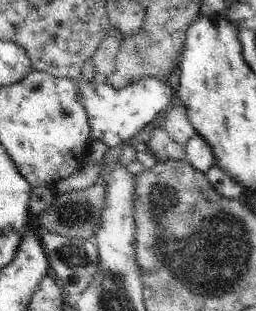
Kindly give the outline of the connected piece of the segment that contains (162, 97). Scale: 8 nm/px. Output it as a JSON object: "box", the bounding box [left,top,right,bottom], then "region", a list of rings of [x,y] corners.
{"box":[75,75,177,148],"region":[[[80,75],[75,81],[81,87],[82,104],[89,120],[91,137],[103,142],[108,148],[123,146],[149,126],[155,117],[167,113],[177,103],[177,95],[173,94],[168,83],[154,77],[143,78],[115,91],[108,89],[105,80],[95,75],[93,80],[87,82],[83,81]]]}

